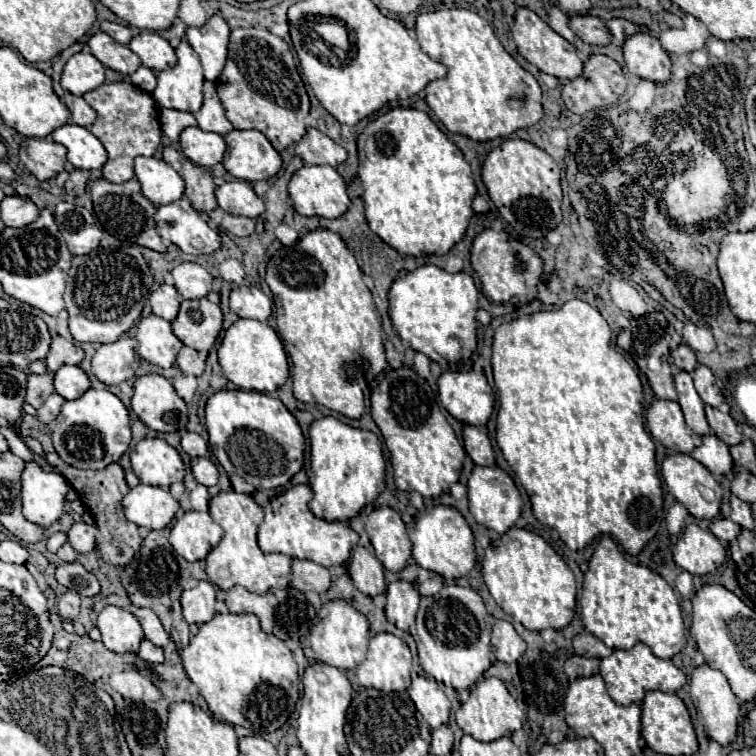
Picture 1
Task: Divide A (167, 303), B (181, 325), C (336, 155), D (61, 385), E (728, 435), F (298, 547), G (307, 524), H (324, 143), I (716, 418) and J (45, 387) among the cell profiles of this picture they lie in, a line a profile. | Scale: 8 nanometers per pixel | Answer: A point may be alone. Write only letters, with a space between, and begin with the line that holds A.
A
B
C H
D
E I
F G
J

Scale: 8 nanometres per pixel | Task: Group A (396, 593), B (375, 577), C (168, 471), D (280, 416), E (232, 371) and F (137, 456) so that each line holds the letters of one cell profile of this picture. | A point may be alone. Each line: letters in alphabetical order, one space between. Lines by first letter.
A
B
C F
D
E

